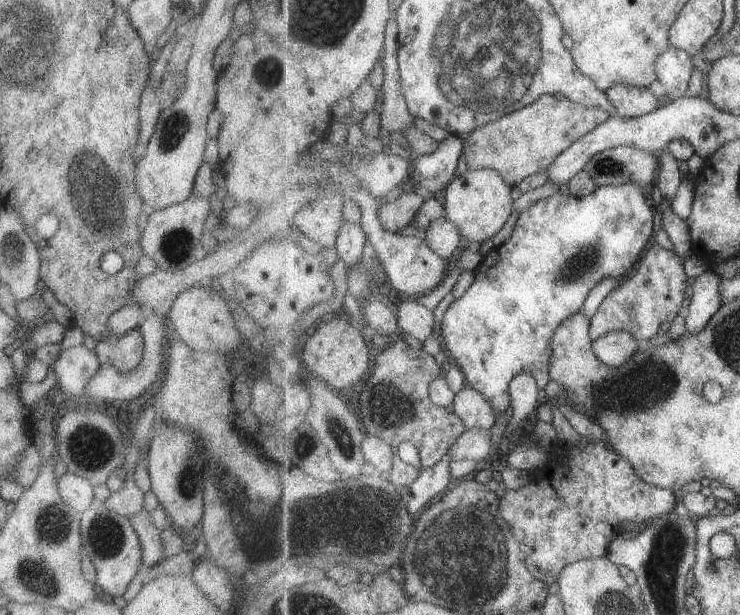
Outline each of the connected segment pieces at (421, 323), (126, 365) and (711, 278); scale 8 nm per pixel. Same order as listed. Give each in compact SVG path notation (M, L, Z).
M410 297L398 306L398 318L402 332L424 342L435 330L435 314L419 304L417 297Z
M134 328L118 338L96 342L94 351L99 364L109 364L125 373L133 370L142 358L142 340L139 329Z
M706 270L695 278L684 314L688 334L701 334L724 306L721 298L721 279L711 270Z

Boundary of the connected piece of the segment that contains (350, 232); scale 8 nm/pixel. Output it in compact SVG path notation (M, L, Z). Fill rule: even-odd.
M347 222L347 224L341 226L334 248L337 257L346 264L347 268L361 262L361 258L363 258L363 248L365 248L367 239L368 236L363 225Z

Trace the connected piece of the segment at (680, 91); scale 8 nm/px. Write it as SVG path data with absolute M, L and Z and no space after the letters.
M671 48L668 52L657 58L656 61L656 74L659 83L661 83L664 90L664 98L668 102L665 104L673 103L680 97L686 97L688 89L690 88L690 81L692 73L694 72L692 56L685 53L683 50Z

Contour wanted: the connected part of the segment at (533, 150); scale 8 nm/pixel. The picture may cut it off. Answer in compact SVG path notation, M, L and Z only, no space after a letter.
M544 93L536 102L514 111L497 121L477 128L464 140L464 156L468 169L491 168L499 170L509 186L518 187L525 178L539 172L545 172L576 141L596 130L601 124L609 121L611 114L600 107L585 107L569 98L555 98L551 93Z

